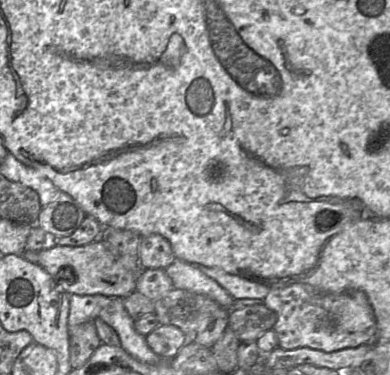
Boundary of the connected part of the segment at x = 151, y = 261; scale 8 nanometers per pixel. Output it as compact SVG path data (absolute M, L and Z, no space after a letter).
M159 234L142 236L139 256L142 269L165 270L176 260L170 242Z

